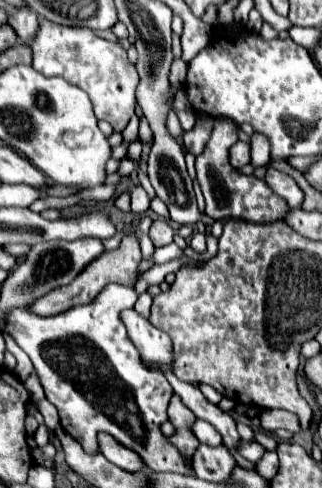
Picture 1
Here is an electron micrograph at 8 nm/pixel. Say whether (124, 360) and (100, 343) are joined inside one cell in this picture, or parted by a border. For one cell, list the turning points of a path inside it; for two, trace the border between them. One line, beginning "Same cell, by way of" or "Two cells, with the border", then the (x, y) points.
Same cell, by way of (112, 354)

